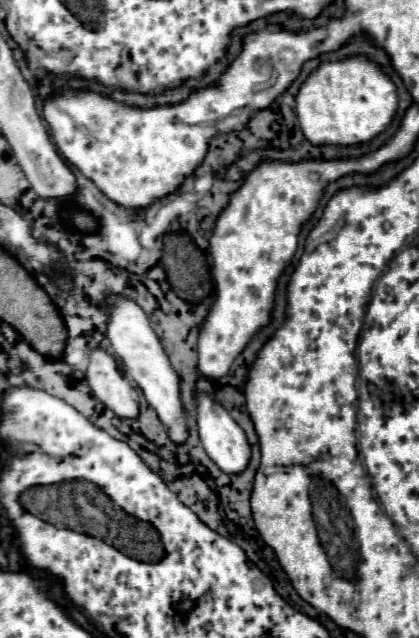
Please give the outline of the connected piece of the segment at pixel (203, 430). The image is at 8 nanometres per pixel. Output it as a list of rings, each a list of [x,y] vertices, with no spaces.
[[[196,390],[196,424],[198,424],[200,442],[206,454],[216,462],[220,470],[224,470],[226,474],[238,474],[248,466],[250,444],[246,440],[244,430],[232,420],[232,416],[224,410],[220,402],[212,400],[206,392],[200,392],[200,390]]]

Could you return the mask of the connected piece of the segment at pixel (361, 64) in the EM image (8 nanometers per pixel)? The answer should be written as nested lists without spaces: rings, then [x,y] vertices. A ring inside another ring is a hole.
[[[364,54],[348,56],[338,62],[322,62],[306,76],[296,96],[298,122],[312,144],[348,146],[354,142],[368,142],[392,122],[396,108],[398,94],[394,82]]]

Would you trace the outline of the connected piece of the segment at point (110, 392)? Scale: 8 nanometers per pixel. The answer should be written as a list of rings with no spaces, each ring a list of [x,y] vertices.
[[[94,348],[88,358],[86,380],[92,392],[120,418],[136,418],[136,390],[124,378],[114,356],[104,348]]]

